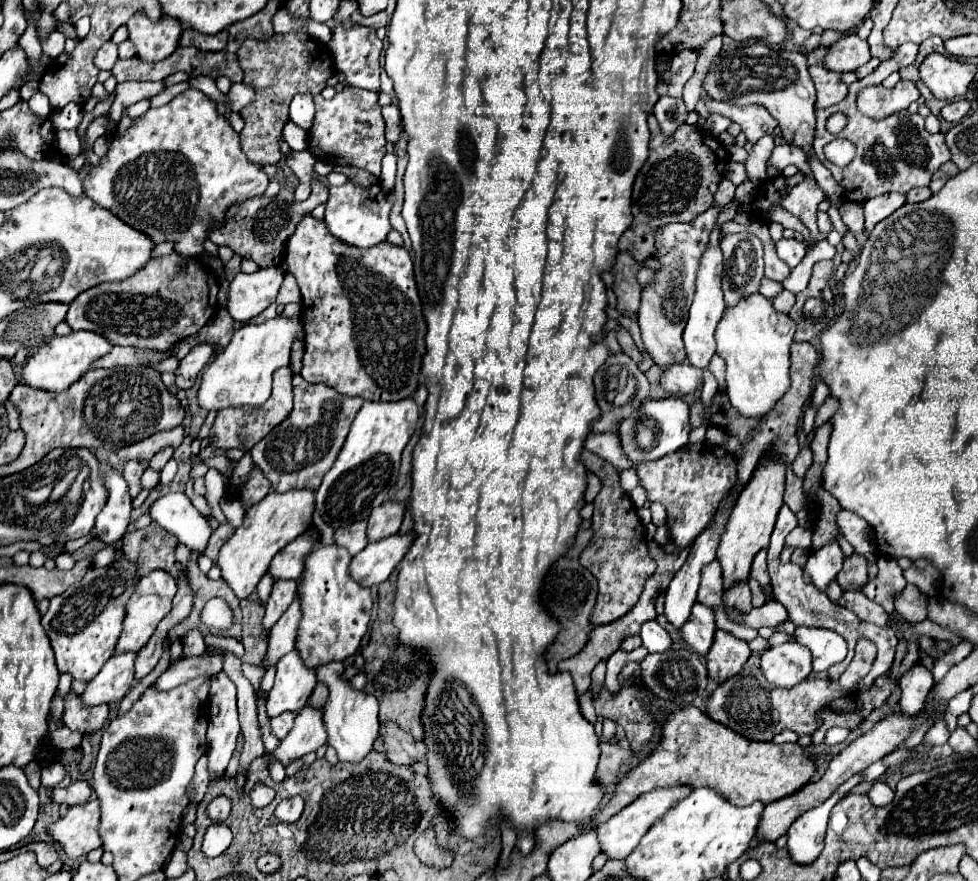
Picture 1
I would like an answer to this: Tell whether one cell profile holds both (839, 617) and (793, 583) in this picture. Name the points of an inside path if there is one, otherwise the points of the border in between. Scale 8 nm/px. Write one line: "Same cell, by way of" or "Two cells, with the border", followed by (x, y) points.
Same cell, by way of (810, 606)

